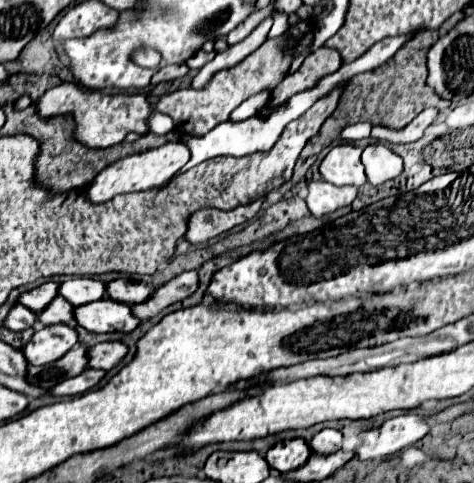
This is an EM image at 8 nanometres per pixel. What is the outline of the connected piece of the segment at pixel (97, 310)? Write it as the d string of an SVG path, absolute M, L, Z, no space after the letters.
M109 298L95 300L93 304L83 304L73 310L75 322L89 332L131 332L139 326L129 304Z

